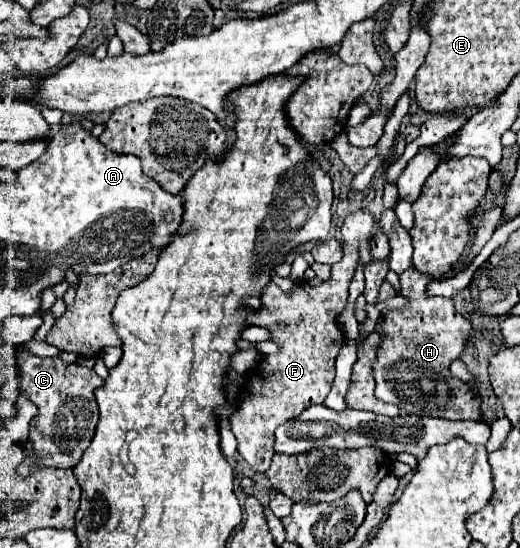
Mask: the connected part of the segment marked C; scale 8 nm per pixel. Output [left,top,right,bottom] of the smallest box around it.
[17,350,103,468]

